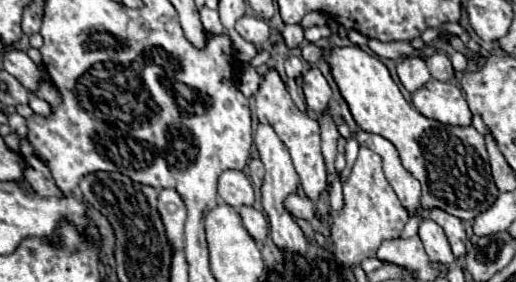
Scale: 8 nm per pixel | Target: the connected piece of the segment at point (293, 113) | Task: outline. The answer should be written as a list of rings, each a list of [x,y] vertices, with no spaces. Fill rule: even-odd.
[[[268,71],[264,81],[260,83],[260,89],[256,93],[256,117],[260,123],[268,123],[282,139],[282,143],[288,147],[306,197],[312,201],[318,201],[318,195],[326,189],[326,177],[328,177],[326,163],[320,151],[320,127],[314,117],[302,113],[296,107],[296,103],[292,101],[290,93],[286,91],[286,85],[282,83],[276,71]]]

